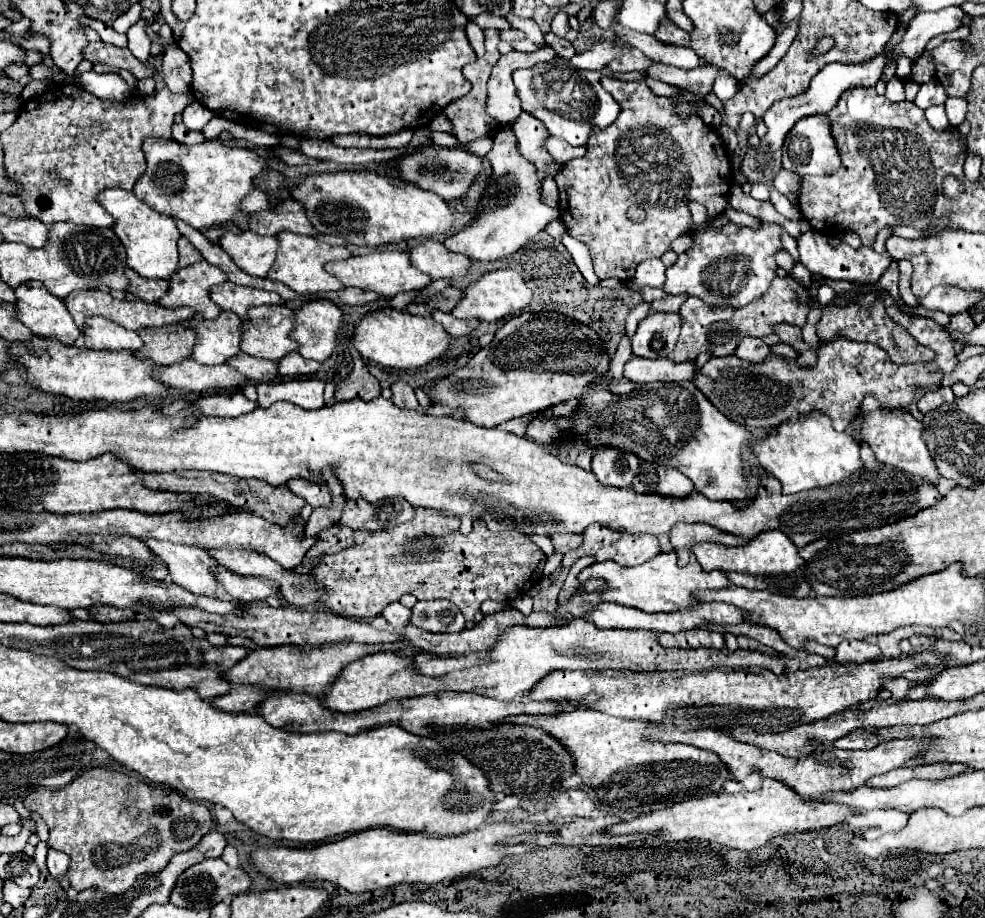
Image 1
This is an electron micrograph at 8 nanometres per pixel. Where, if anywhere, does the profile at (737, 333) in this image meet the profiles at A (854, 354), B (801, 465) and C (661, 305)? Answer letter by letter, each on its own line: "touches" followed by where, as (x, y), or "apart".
A: touches (722, 355)
B: apart
C: touches (682, 303)

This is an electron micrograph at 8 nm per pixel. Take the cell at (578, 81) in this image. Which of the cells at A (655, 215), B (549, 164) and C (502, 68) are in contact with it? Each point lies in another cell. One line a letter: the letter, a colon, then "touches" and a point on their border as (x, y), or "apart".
A: touches (612, 120)
B: touches (538, 121)
C: touches (522, 68)

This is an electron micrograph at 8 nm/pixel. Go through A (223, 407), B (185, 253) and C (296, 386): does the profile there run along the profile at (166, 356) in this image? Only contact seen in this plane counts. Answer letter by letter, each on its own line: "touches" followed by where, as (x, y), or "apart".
A: apart
B: apart
C: apart

